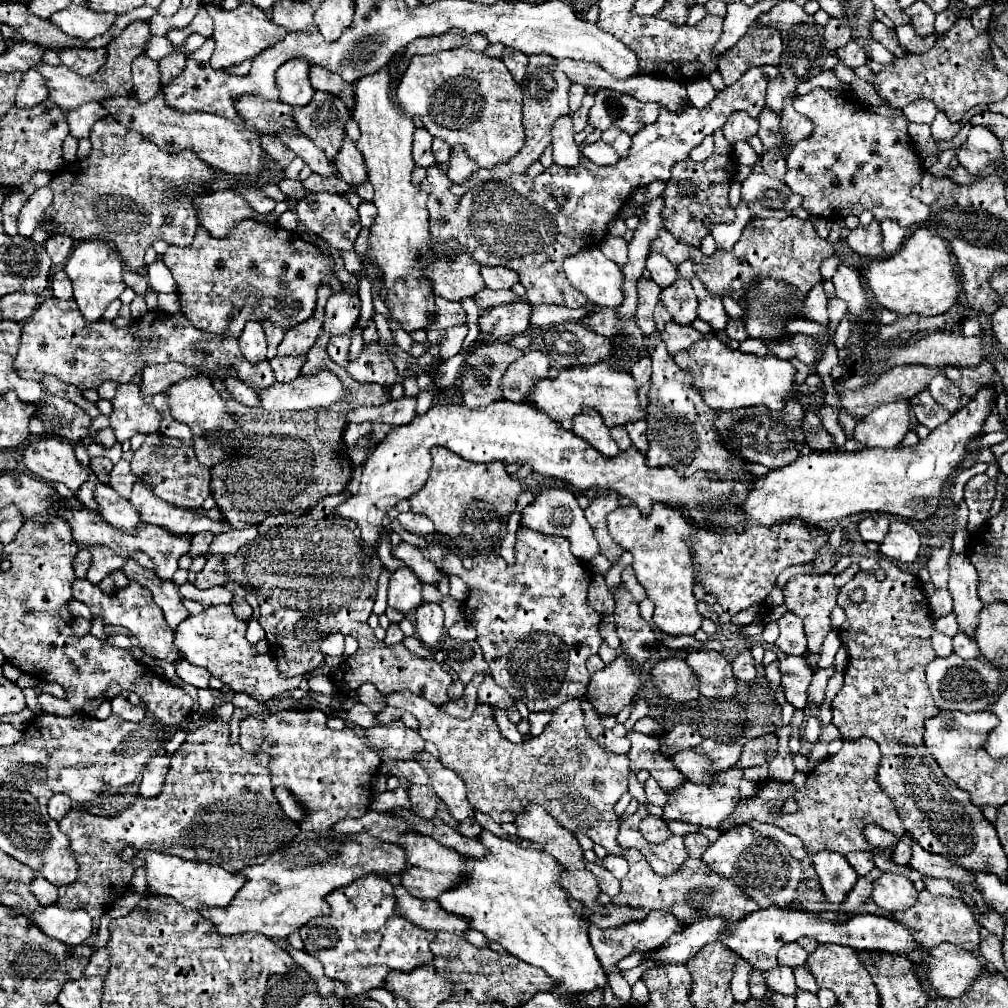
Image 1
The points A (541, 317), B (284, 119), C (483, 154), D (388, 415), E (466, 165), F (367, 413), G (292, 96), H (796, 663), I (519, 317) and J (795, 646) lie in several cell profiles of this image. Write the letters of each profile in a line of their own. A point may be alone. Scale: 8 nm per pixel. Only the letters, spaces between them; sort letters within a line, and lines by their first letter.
A
B
C
D F
E
G
H
I
J

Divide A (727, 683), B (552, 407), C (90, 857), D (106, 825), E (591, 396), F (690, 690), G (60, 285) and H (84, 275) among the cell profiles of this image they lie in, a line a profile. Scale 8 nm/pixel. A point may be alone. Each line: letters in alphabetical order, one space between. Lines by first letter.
A
B E
C D
F
G
H

